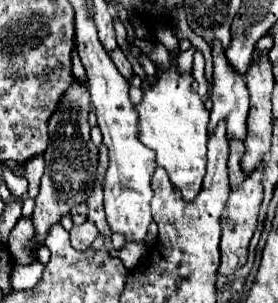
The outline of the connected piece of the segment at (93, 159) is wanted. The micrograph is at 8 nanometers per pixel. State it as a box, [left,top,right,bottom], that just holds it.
[32,80,98,244]

